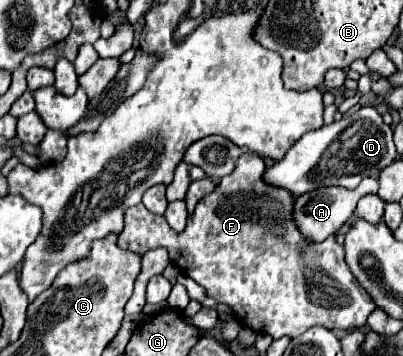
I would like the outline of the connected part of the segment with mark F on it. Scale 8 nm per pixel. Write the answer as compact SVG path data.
M243 154L237 160L235 170L229 176L221 178L219 186L197 204L195 212L187 220L187 228L181 234L171 230L171 226L165 222L165 216L149 212L143 204L129 208L125 214L125 228L119 234L119 246L137 254L145 254L149 248L167 248L171 262L179 264L181 270L187 272L187 276L203 286L209 298L229 304L241 324L247 324L257 332L271 334L273 338L295 338L313 326L325 326L329 330L363 328L377 304L373 302L373 298L369 298L369 292L365 292L365 288L353 278L345 262L343 246L337 244L335 236L319 244L307 242L295 228L291 218L293 196L289 196L281 188L267 186L261 180L263 172L265 162L259 156Z

